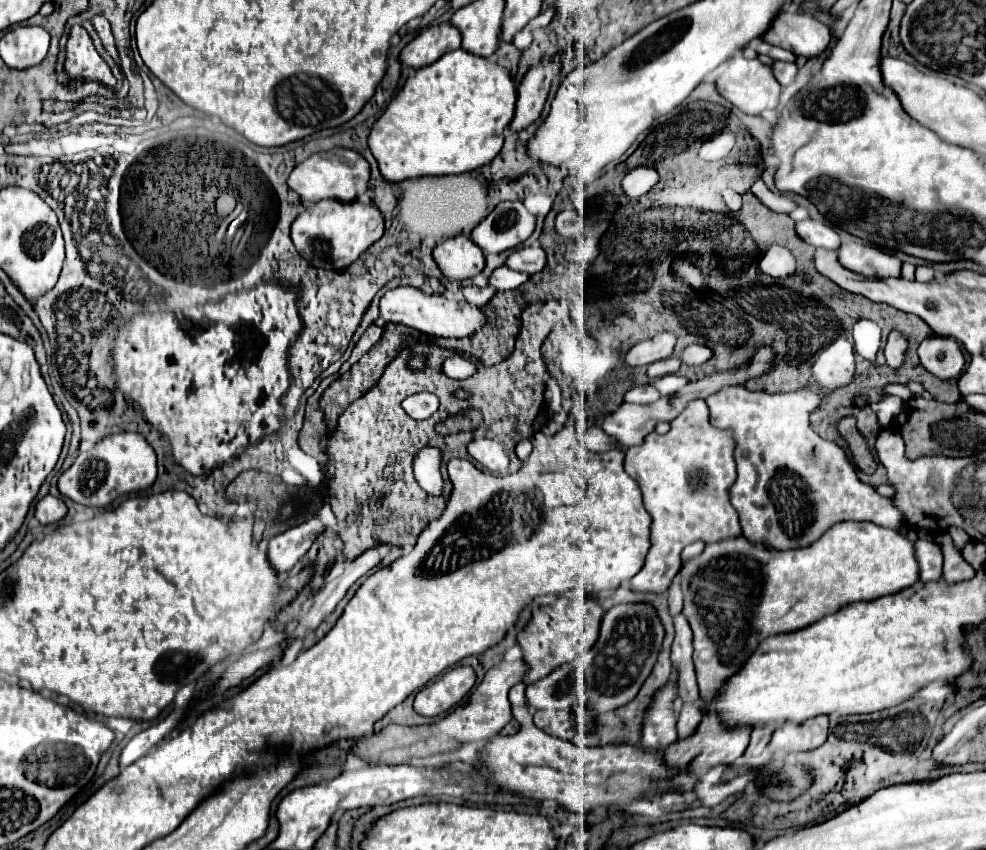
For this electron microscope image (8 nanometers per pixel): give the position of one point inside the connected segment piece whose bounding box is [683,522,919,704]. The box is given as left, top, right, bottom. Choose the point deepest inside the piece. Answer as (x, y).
(736, 594)

